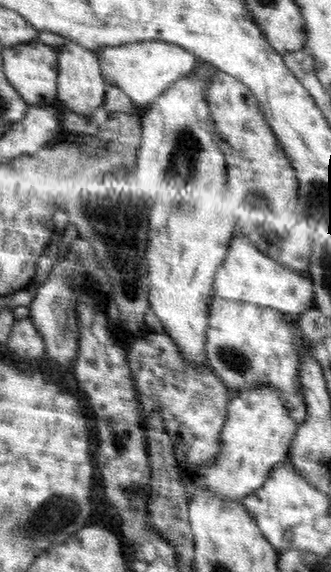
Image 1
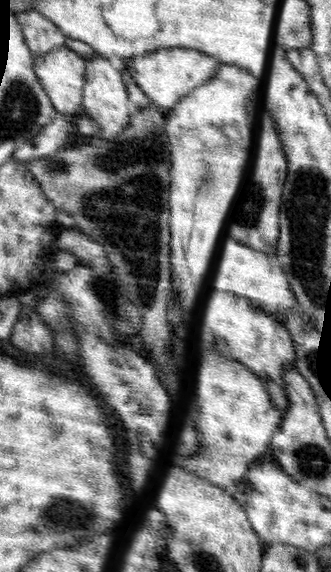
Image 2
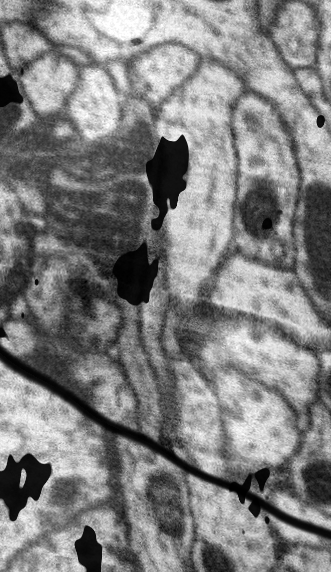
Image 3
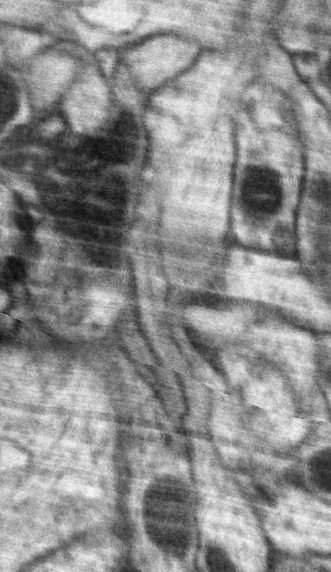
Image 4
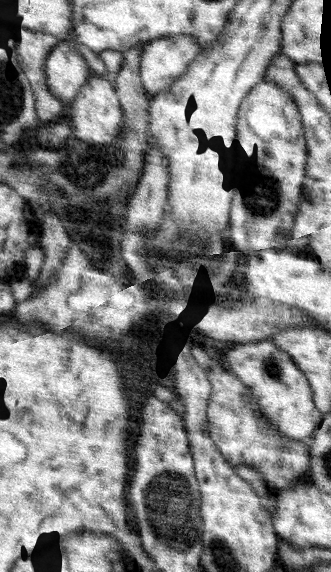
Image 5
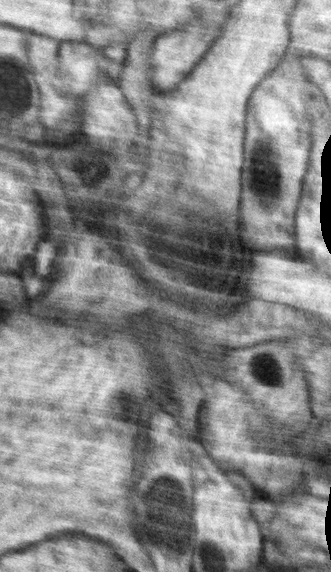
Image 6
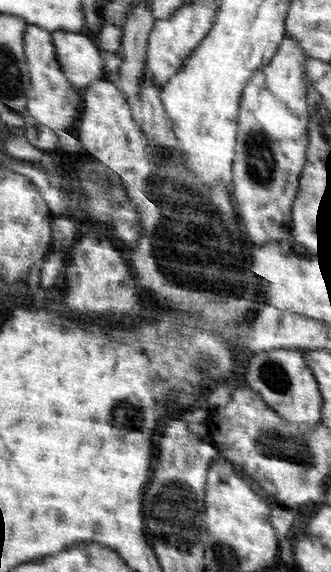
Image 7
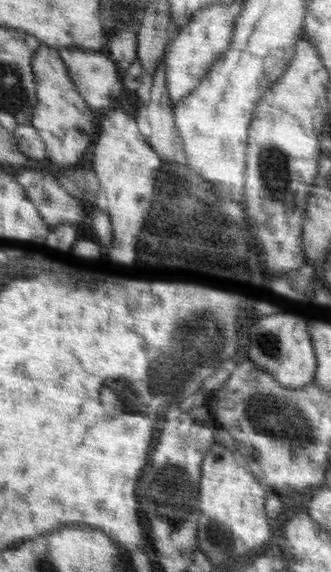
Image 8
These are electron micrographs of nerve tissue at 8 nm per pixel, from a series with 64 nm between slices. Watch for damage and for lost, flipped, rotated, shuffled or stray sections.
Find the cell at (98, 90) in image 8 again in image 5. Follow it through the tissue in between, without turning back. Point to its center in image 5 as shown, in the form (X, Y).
(66, 72)

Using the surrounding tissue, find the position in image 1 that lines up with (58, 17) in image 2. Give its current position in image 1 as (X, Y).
(34, 13)

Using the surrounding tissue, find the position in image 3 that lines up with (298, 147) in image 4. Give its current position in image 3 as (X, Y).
(297, 158)

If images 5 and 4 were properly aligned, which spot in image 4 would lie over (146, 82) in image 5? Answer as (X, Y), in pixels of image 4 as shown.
(145, 76)

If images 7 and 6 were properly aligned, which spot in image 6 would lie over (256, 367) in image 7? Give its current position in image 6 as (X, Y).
(247, 360)

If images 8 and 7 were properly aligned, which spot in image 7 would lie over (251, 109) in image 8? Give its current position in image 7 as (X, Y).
(240, 89)

